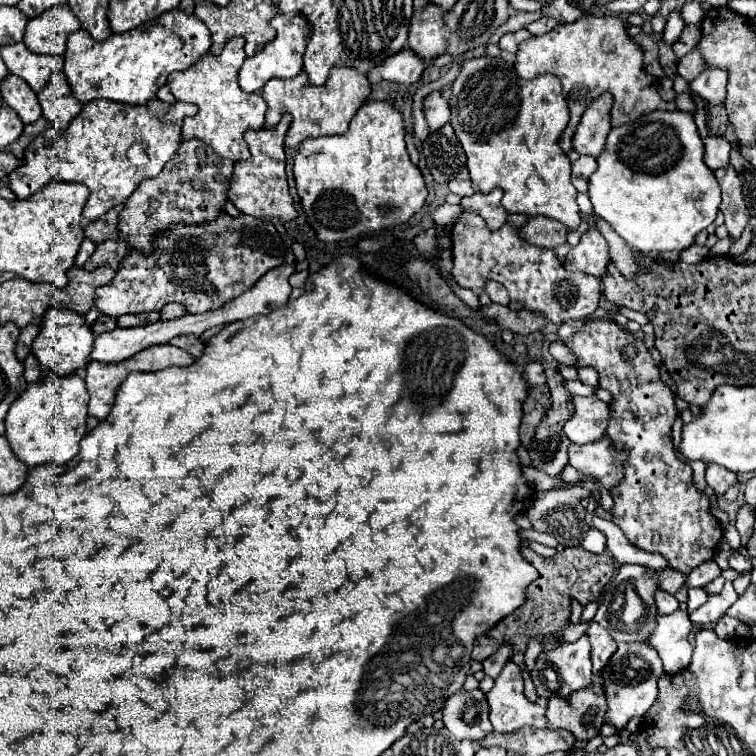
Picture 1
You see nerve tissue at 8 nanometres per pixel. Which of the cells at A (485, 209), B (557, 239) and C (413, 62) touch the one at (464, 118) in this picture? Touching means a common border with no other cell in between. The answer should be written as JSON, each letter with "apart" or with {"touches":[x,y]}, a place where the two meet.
{"A":{"touches":[501,197]},"B":{"touches":[552,218]},"C":"apart"}

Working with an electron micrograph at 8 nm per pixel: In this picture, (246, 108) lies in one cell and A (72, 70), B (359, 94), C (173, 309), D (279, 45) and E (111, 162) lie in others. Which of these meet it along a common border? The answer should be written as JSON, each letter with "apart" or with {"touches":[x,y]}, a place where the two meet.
{"A":{"touches":[186,68]},"B":{"touches":[264,99]},"C":"apart","D":{"touches":[238,80]},"E":{"touches":[187,116]}}

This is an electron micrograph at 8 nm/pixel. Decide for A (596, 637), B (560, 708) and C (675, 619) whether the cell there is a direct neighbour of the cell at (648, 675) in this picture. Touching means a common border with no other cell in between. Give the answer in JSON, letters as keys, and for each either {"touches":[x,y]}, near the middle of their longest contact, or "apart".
{"A":{"touches":[609,659]},"B":{"touches":[605,698]},"C":{"touches":[658,656]}}

